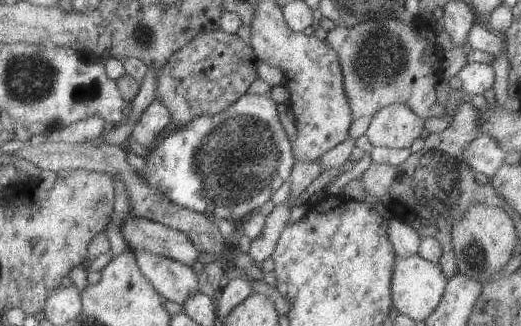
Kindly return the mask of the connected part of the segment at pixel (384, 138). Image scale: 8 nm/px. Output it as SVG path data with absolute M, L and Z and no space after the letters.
M392 104L375 113L366 135L374 147L411 148L416 139L426 135L424 121L407 105Z

